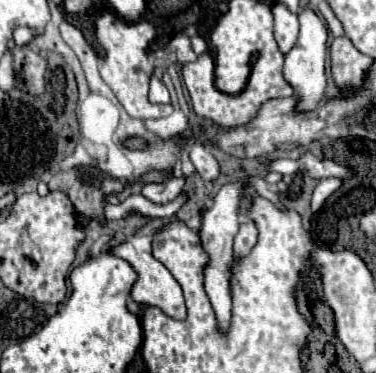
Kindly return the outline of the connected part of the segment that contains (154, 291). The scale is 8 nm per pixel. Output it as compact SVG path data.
M126 240L126 242L120 242L118 246L112 246L110 248L110 254L126 260L134 272L138 274L132 290L130 290L130 296L134 302L138 304L144 304L144 306L156 306L160 308L166 316L170 318L176 318L176 320L184 320L186 318L186 306L184 306L184 296L182 296L182 288L180 284L174 280L174 276L166 270L164 264L160 264L150 252L136 252L136 248Z

